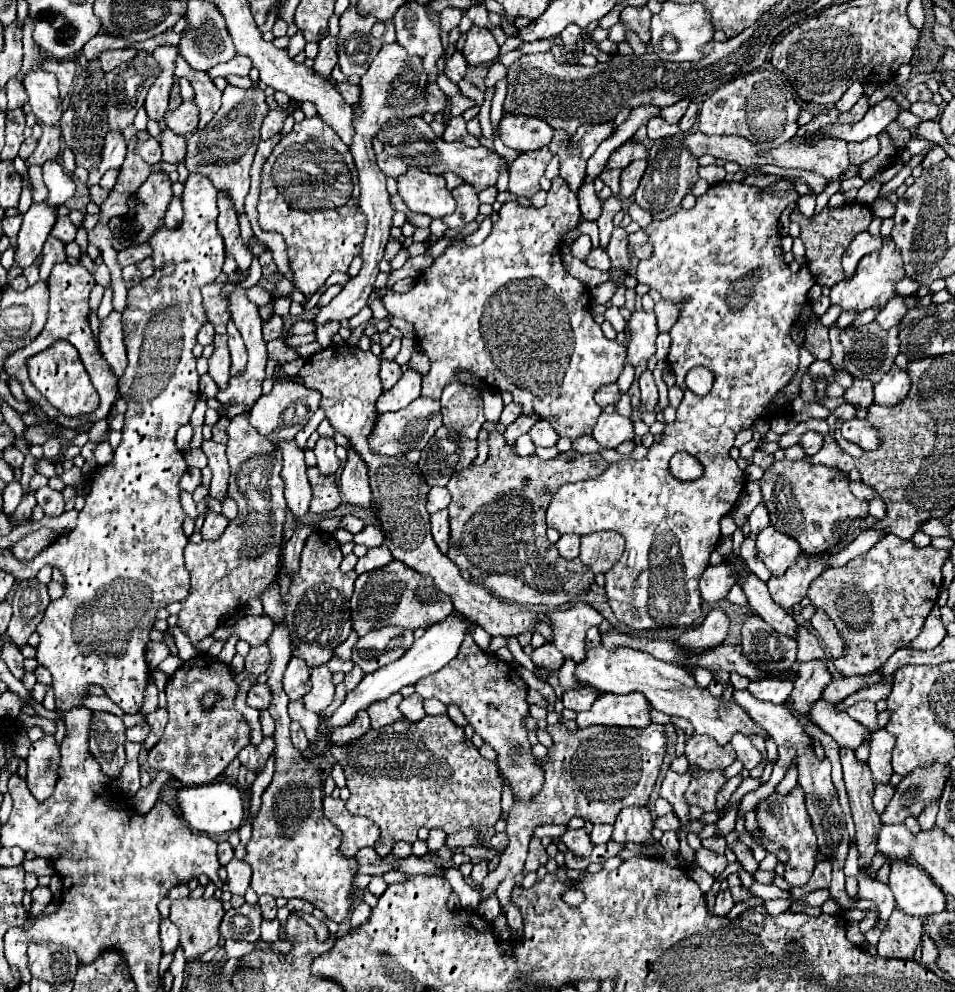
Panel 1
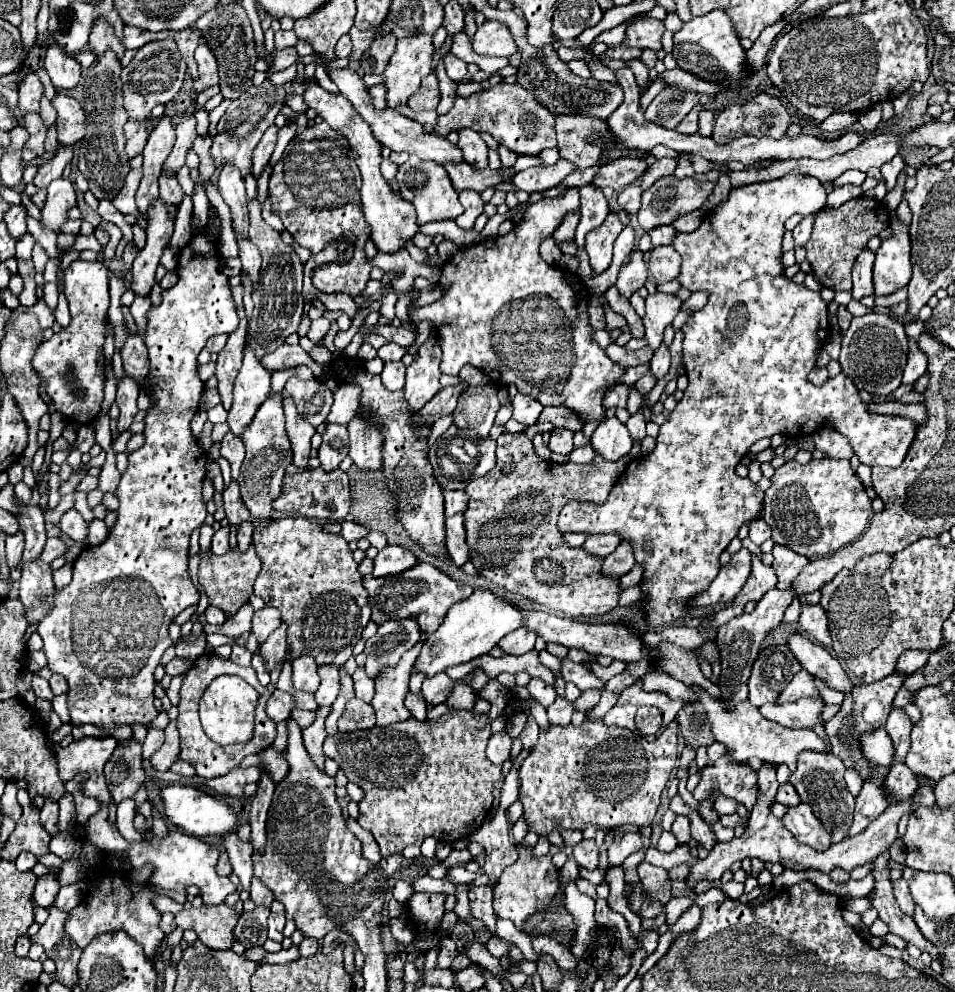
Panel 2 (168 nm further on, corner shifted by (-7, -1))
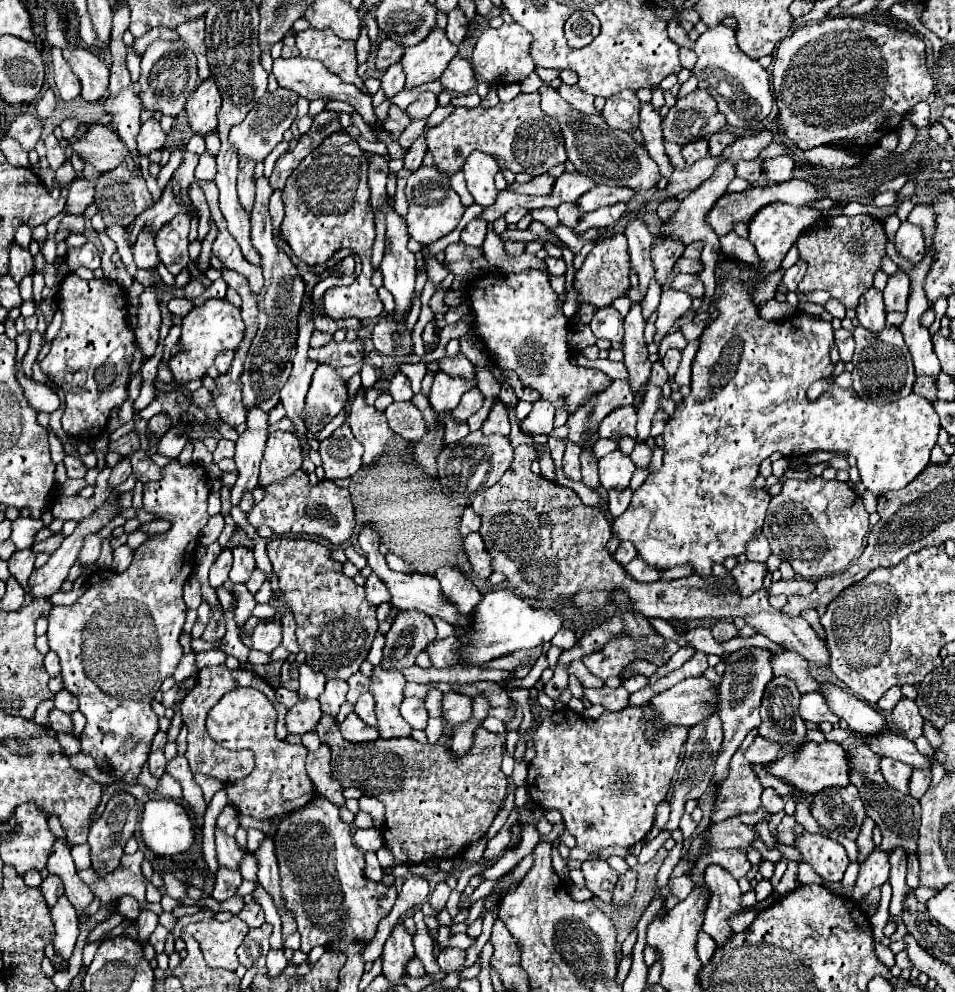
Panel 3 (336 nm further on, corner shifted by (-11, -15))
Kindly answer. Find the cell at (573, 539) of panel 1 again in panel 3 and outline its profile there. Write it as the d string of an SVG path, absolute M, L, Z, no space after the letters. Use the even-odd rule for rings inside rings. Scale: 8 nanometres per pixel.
M622 541L622 543L618 545L616 553L614 553L614 559L616 559L620 565L630 563L634 557L636 557L636 549L634 549L634 545L632 545L630 541Z

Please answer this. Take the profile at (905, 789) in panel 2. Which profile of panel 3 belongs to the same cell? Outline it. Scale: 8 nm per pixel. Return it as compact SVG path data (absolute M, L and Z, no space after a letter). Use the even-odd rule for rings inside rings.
M922 769L922 771L912 771L912 777L910 777L910 783L908 783L908 793L914 797L914 799L920 799L926 789L930 787L930 769Z

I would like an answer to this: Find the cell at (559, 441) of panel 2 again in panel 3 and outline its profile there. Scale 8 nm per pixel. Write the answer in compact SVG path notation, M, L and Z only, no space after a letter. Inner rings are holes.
M566 443L566 451L564 451L564 459L562 459L562 469L566 473L566 477L580 481L580 453L582 447L576 443Z

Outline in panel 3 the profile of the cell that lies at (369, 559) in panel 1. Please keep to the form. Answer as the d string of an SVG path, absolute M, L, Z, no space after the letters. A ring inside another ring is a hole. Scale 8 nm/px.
M364 527L364 529L358 533L358 543L366 554L368 565L372 567L372 571L382 579L382 583L384 583L386 589L390 591L390 597L392 597L390 603L392 603L394 607L398 607L398 609L416 609L416 611L422 611L422 613L426 613L426 615L430 615L430 617L440 617L440 619L448 621L450 625L456 625L456 623L458 623L458 627L462 627L462 623L466 623L466 617L458 619L458 615L454 615L454 607L450 607L450 603L446 603L446 599L442 599L440 583L438 583L436 577L426 575L426 573L418 573L418 571L414 571L414 573L392 571L392 569L386 565L384 555L379 551L380 540L372 529Z

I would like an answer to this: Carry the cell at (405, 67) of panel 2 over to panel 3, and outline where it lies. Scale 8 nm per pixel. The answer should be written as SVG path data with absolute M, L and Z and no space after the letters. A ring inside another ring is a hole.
M438 27L420 45L408 47L402 57L406 89L414 89L418 85L438 79L456 51L458 47L452 45L446 39L446 33Z

